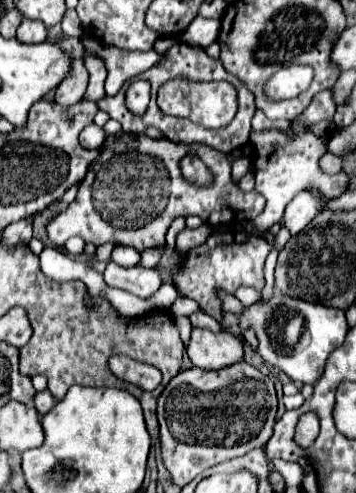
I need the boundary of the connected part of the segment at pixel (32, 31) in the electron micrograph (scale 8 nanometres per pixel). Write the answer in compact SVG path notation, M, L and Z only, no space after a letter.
M23 19L23 23L17 29L17 39L21 43L41 43L47 39L47 29L41 21Z

